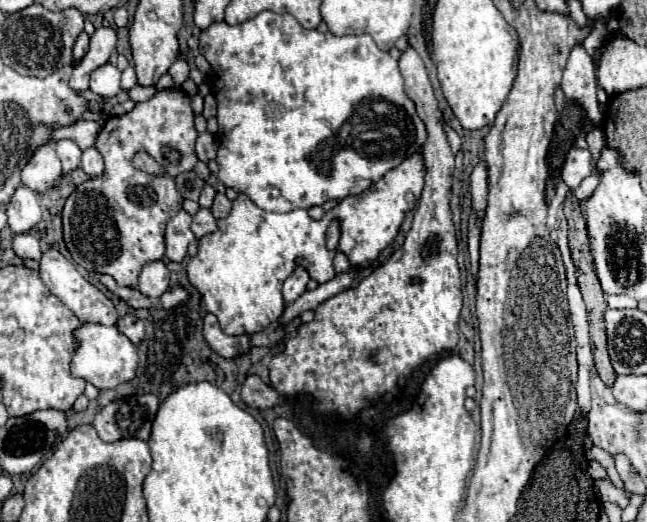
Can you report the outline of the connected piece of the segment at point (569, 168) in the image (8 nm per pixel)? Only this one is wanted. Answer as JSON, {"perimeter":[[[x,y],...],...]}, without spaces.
{"perimeter":[[[572,148],[566,156],[566,162],[562,167],[562,180],[564,184],[574,190],[578,188],[578,184],[592,172],[590,166],[590,152],[588,150],[580,150],[580,148]]]}

